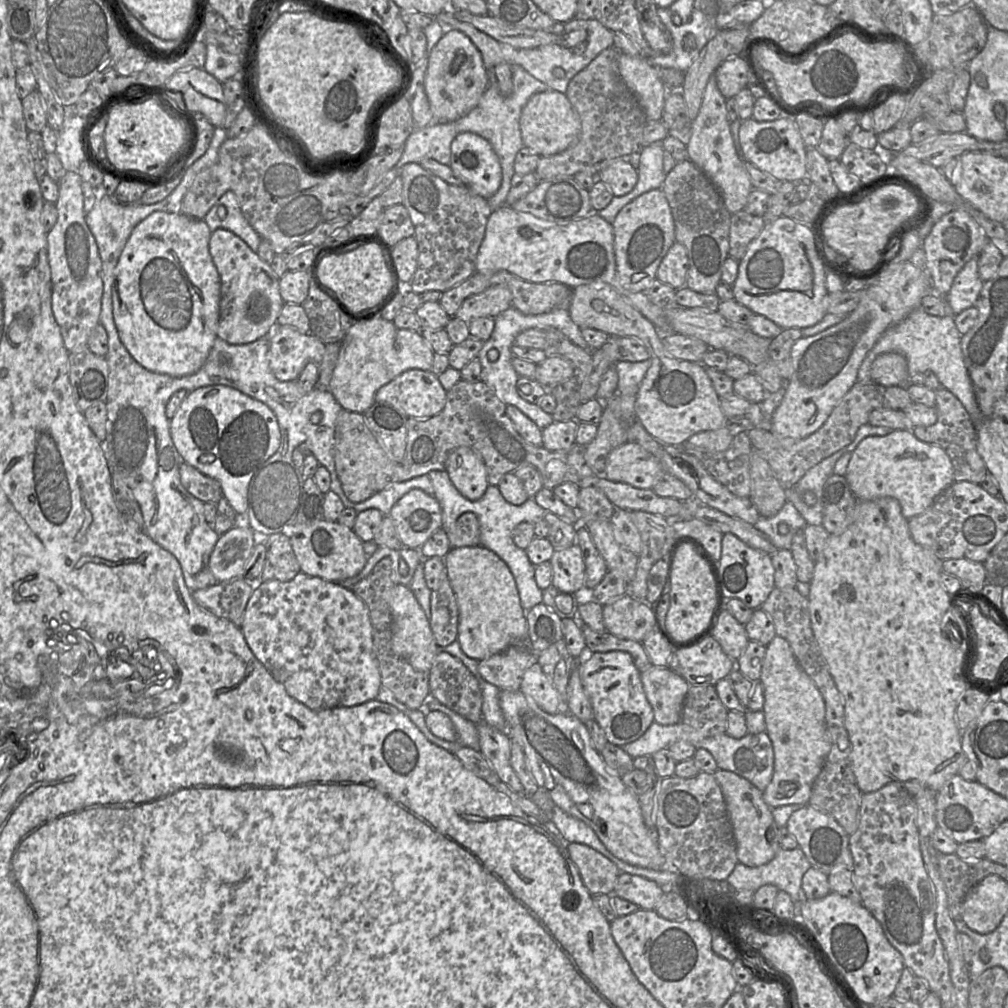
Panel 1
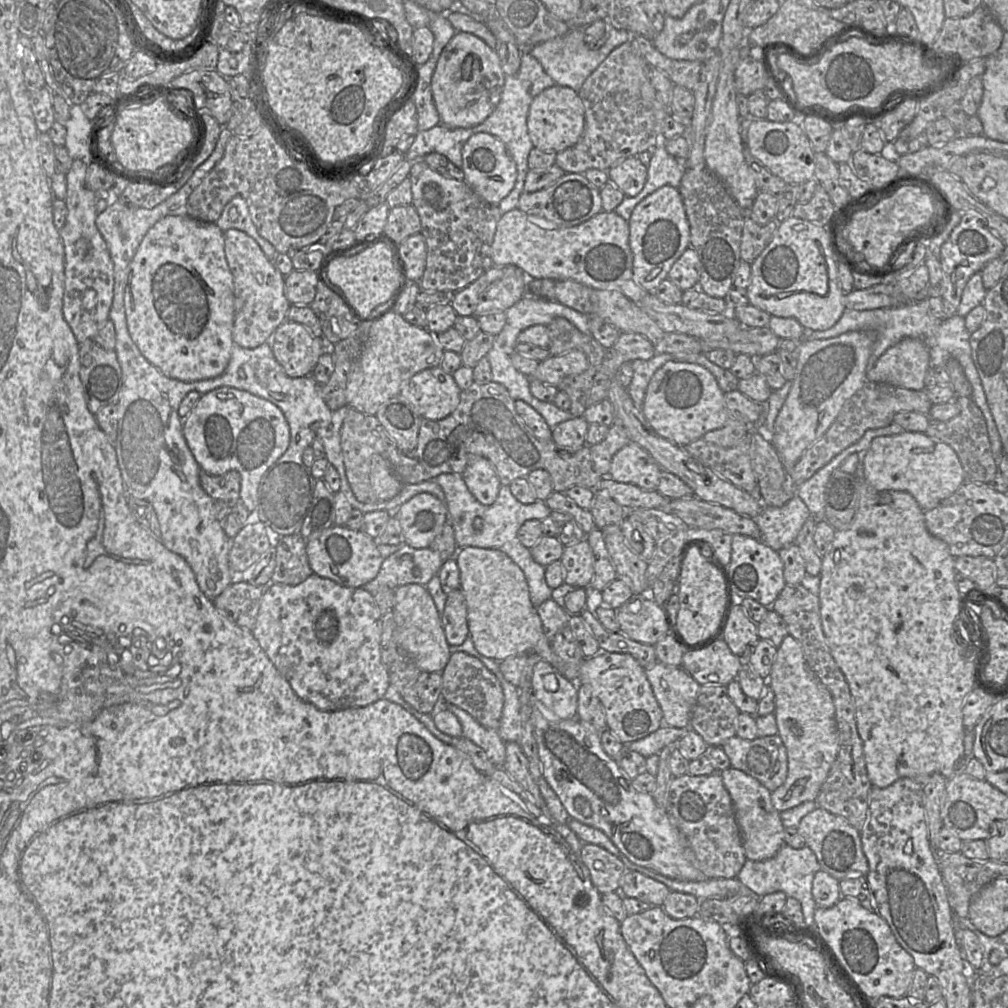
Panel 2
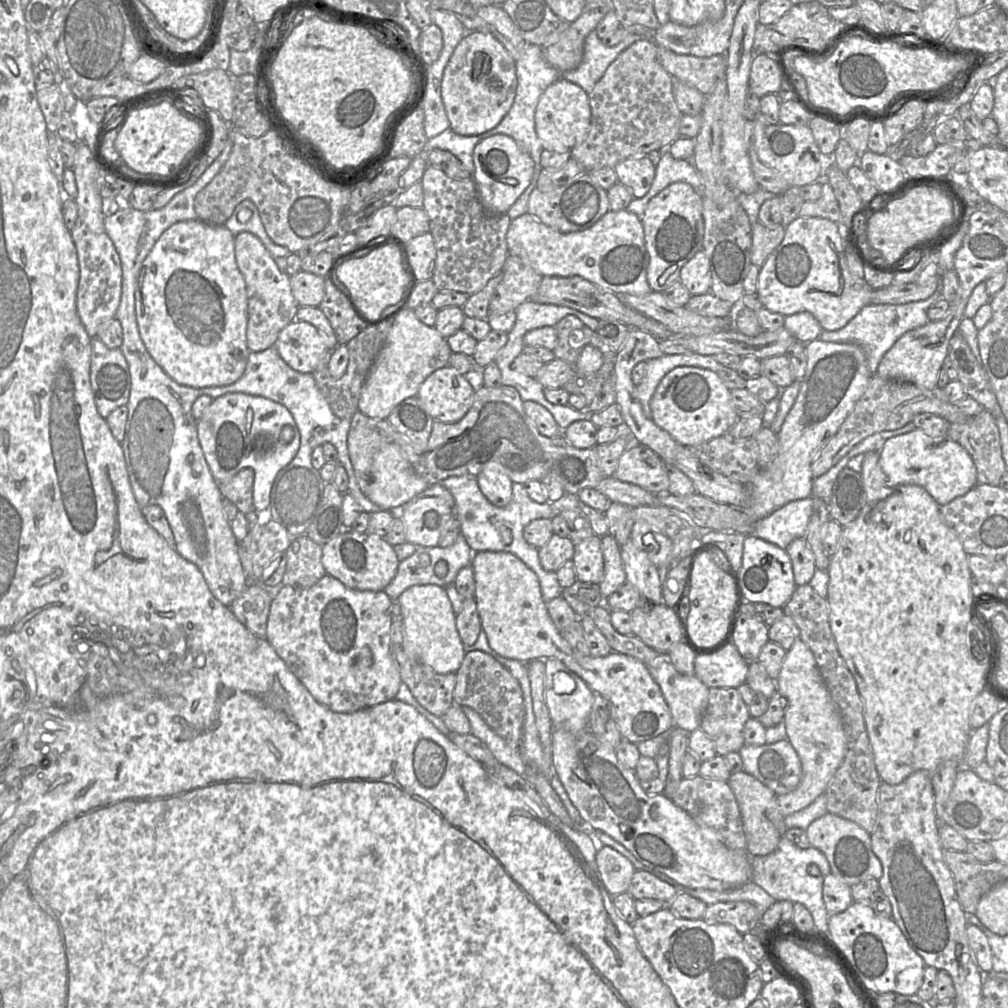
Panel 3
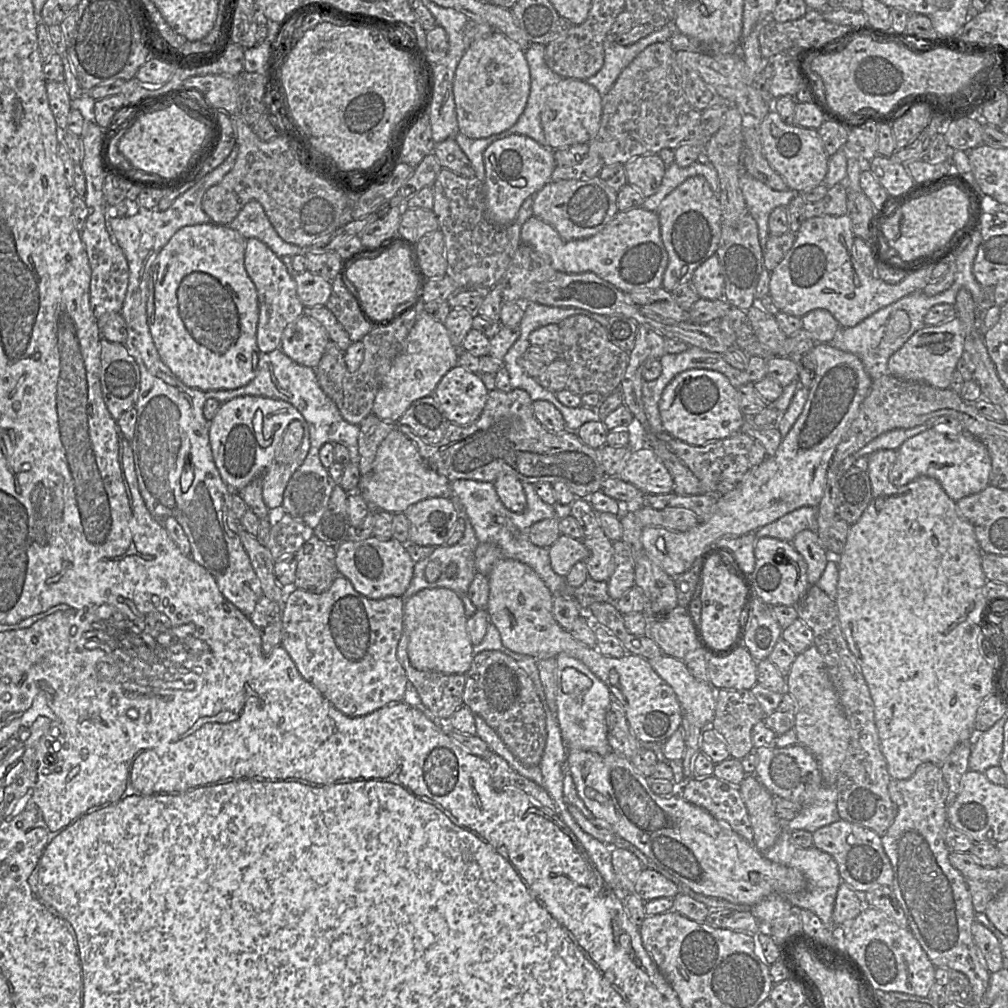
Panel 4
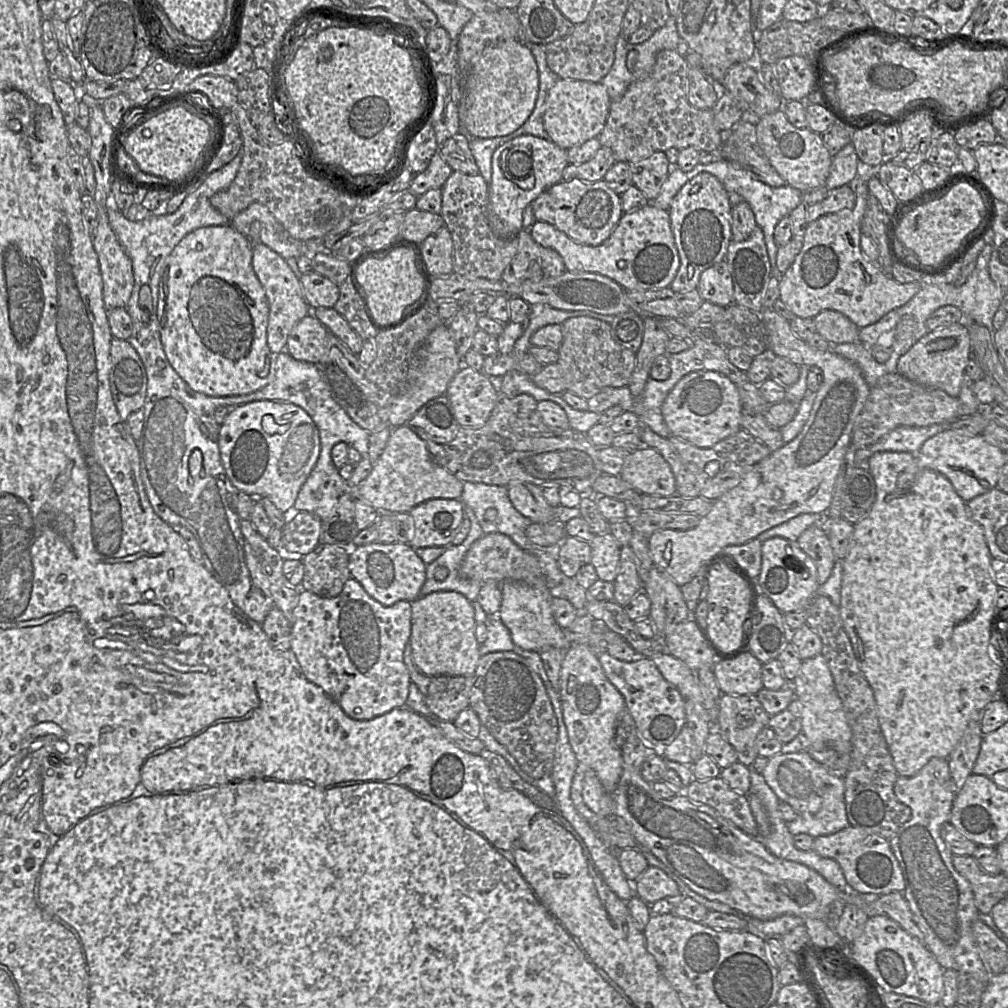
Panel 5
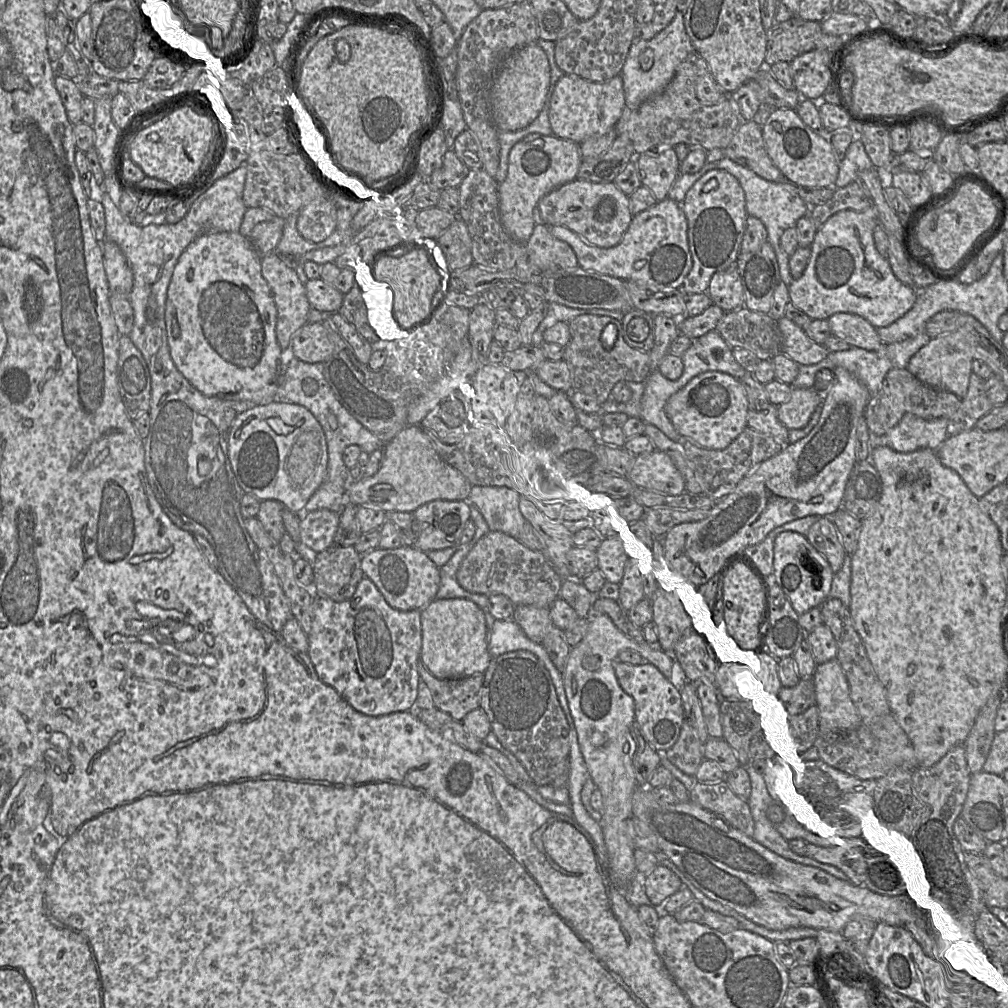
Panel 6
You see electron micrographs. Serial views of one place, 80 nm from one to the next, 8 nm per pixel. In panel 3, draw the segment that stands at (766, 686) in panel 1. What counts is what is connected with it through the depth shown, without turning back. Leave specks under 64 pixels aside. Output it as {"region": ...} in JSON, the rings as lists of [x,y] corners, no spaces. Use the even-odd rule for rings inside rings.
{"region":[[[800,638],[787,650],[781,670],[775,679],[777,692],[787,699],[783,723],[786,739],[796,750],[802,765],[798,786],[787,794],[777,795],[778,808],[786,817],[810,805],[822,795],[833,775],[841,765],[846,747],[846,737],[841,715],[817,667],[808,646]]]}

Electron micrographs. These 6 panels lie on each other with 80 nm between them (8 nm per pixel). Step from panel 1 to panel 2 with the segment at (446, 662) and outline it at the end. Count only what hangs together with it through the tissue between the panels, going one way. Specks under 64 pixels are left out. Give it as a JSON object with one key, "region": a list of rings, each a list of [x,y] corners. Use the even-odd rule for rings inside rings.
{"region":[[[460,651],[451,652],[441,676],[441,697],[445,702],[466,711],[484,727],[498,730],[504,707],[504,693],[501,682],[494,673],[478,658]]]}

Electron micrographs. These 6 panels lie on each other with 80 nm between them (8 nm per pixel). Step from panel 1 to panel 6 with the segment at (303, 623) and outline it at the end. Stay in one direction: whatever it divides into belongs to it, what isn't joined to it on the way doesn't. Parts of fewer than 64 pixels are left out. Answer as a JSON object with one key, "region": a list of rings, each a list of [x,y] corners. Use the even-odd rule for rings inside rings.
{"region":[[[363,578],[357,585],[353,596],[346,601],[335,602],[313,594],[311,602],[311,627],[308,637],[307,655],[311,660],[319,679],[334,688],[356,711],[368,716],[382,716],[392,712],[414,710],[418,695],[418,685],[421,681],[418,672],[418,663],[422,646],[421,610],[401,611],[391,607],[375,584],[368,578]]]}

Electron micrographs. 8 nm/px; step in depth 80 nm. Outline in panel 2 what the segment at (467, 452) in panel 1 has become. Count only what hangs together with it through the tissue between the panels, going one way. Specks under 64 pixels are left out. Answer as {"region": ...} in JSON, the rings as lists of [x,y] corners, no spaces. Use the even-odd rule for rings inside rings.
{"region":[[[481,456],[470,457],[461,476],[469,491],[480,503],[491,505],[495,502],[501,483],[489,460]]]}

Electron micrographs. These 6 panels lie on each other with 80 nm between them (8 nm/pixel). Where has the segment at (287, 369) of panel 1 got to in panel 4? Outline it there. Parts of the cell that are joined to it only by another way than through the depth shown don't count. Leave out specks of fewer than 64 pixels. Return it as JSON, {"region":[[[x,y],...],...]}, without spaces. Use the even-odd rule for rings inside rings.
{"region":[[[302,315],[286,327],[279,349],[295,363],[315,368],[320,363],[329,341],[322,325]]]}

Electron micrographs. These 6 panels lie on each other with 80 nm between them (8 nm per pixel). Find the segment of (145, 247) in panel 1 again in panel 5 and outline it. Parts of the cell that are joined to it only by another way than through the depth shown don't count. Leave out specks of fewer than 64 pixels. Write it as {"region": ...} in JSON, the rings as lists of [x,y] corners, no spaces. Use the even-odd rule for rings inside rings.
{"region":[[[230,223],[188,233],[158,264],[149,280],[156,293],[156,316],[166,357],[187,385],[205,395],[237,396],[260,390],[273,380],[275,356],[267,345],[269,305],[252,267],[252,242]]]}

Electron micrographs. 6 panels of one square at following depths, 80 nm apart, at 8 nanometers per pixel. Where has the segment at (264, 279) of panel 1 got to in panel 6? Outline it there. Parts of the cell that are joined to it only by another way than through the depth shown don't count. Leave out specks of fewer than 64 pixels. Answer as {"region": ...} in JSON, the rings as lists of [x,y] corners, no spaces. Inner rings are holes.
{"region":[[[277,253],[261,256],[261,273],[271,290],[277,309],[276,339],[281,349],[286,350],[291,347],[295,333],[308,322],[311,306],[306,296],[305,284]]]}

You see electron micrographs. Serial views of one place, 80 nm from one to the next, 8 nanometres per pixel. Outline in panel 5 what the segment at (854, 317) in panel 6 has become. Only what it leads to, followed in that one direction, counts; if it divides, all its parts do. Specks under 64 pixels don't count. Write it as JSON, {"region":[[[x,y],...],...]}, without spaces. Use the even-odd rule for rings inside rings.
{"region":[[[822,311],[813,320],[816,332],[831,344],[857,343],[859,341],[860,328],[838,311]]]}

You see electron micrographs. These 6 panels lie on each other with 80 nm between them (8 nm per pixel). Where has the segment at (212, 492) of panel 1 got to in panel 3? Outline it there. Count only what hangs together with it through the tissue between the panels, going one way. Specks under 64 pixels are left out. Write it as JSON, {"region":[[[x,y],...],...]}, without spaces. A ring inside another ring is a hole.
{"region":[[[244,469],[226,482],[218,482],[219,490],[224,498],[232,502],[241,513],[251,513],[256,516],[256,510],[253,505],[253,482],[254,472],[252,469]]]}

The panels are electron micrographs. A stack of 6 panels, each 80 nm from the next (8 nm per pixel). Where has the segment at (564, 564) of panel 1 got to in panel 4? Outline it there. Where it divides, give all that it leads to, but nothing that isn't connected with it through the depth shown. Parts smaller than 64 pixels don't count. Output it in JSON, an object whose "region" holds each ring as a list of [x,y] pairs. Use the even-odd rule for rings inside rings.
{"region":[[[602,533],[583,539],[589,550],[585,560],[589,578],[598,582],[608,582],[614,571],[614,558],[612,541]]]}

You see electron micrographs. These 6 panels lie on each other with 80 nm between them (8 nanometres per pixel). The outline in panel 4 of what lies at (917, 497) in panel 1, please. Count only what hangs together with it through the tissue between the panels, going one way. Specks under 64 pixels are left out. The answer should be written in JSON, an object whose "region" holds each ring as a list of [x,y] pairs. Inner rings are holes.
{"region":[[[932,429],[907,439],[897,450],[896,461],[889,472],[889,482],[904,486],[919,476],[937,480],[955,502],[988,487],[992,460],[987,447],[971,434],[942,434]]]}

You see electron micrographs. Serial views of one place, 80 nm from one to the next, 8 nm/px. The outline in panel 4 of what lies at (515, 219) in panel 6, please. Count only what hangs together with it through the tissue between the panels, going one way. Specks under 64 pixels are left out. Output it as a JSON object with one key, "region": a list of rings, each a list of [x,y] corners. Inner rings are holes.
{"region":[[[513,134],[491,143],[483,154],[486,178],[485,211],[488,220],[496,226],[507,226],[514,222],[522,203],[528,197],[534,196],[551,181],[551,174],[557,167],[553,149],[540,145],[535,140],[524,135]]]}

